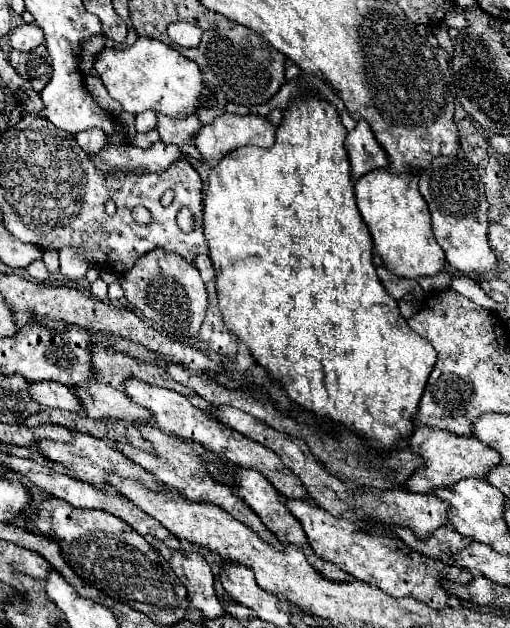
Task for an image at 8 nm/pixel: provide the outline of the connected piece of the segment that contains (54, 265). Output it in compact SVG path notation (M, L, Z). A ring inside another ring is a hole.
M45 250L43 252L42 260L45 263L50 274L59 270L59 255L58 251Z

